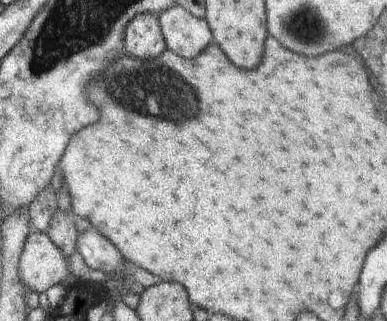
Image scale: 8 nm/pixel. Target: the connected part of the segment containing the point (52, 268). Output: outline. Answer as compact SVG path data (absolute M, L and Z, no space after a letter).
M31 230L25 238L22 254L18 259L19 281L28 288L28 292L43 293L50 287L60 284L72 272L71 262L67 261L61 250L49 239L45 233Z

